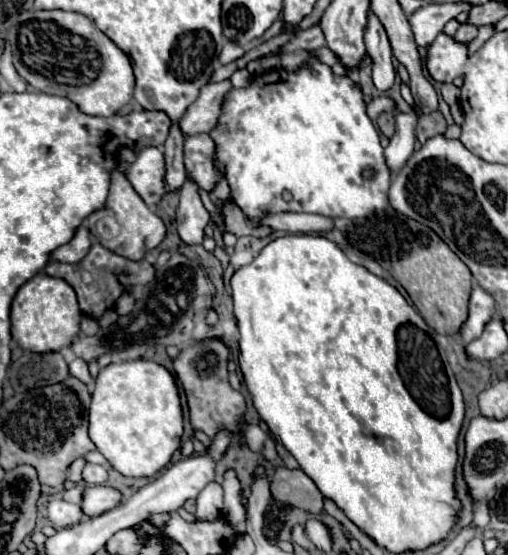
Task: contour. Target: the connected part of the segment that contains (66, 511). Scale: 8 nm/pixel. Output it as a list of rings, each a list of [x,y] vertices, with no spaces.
[[[50,500],[48,502],[48,518],[58,528],[68,528],[78,524],[82,518],[82,508],[78,504],[70,504],[66,500]]]

